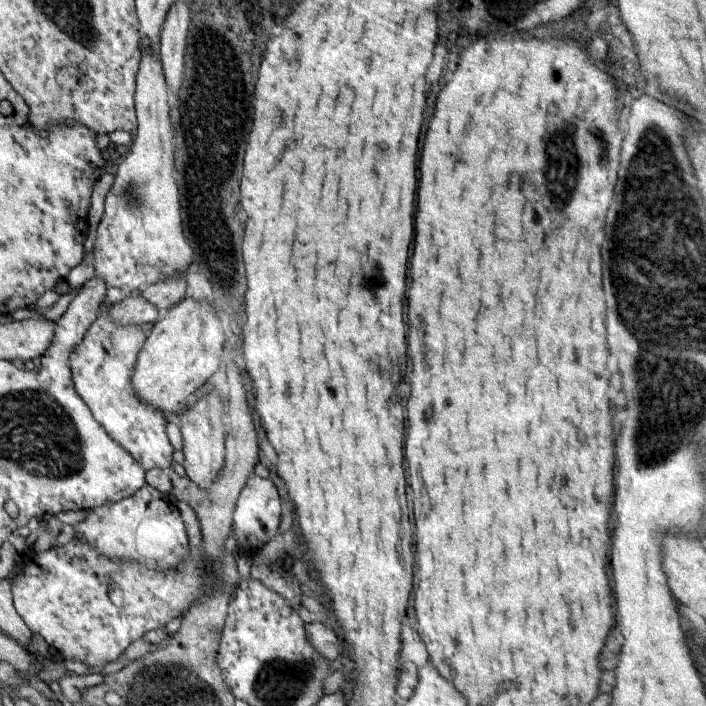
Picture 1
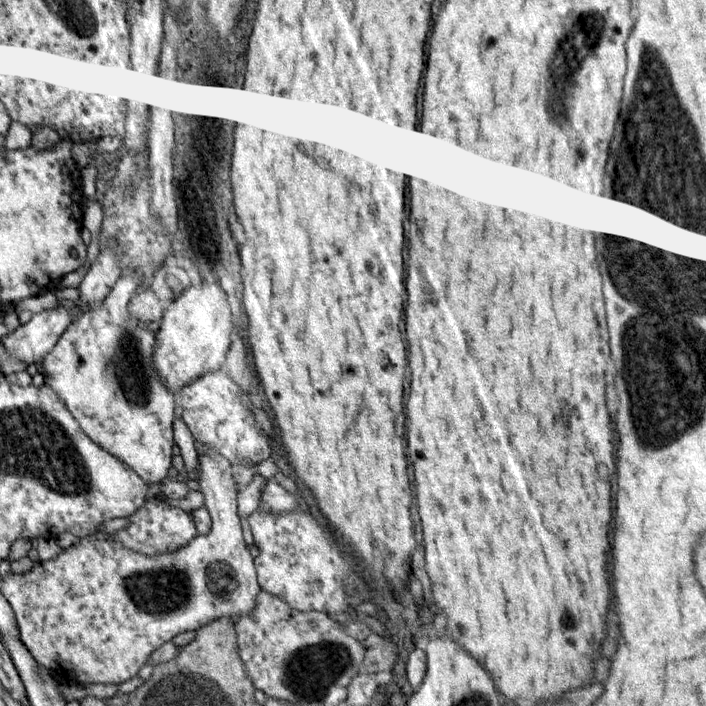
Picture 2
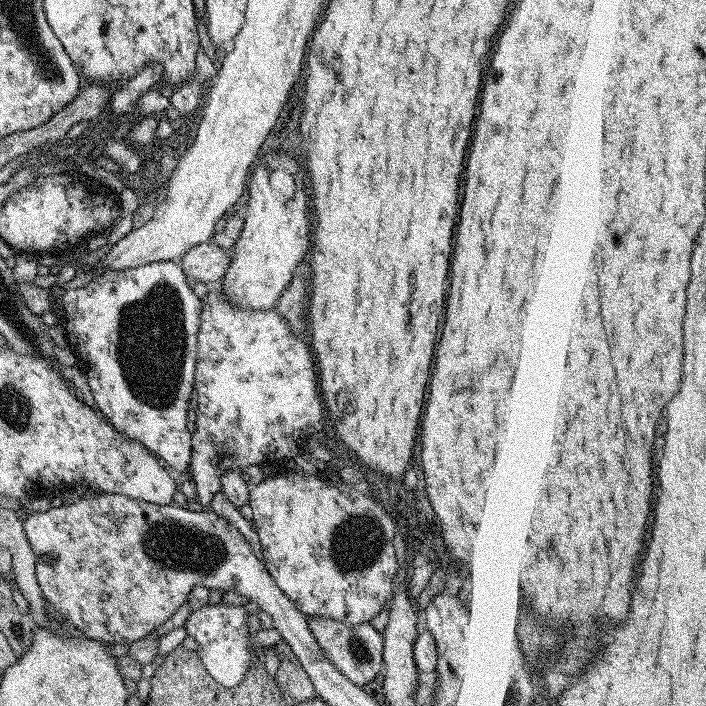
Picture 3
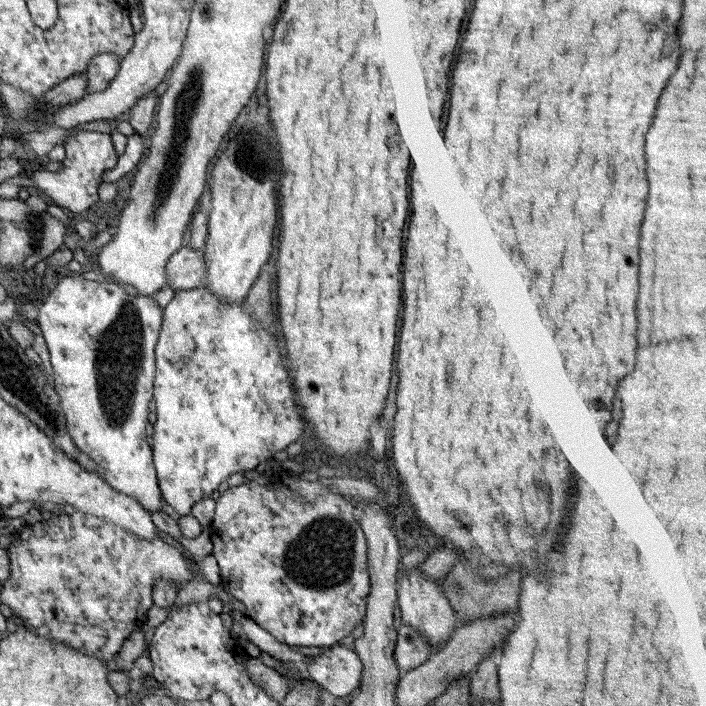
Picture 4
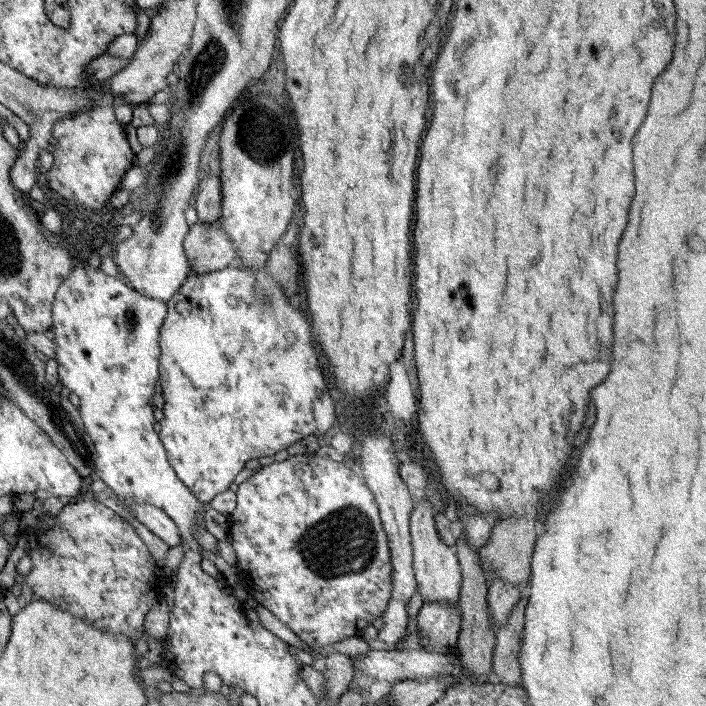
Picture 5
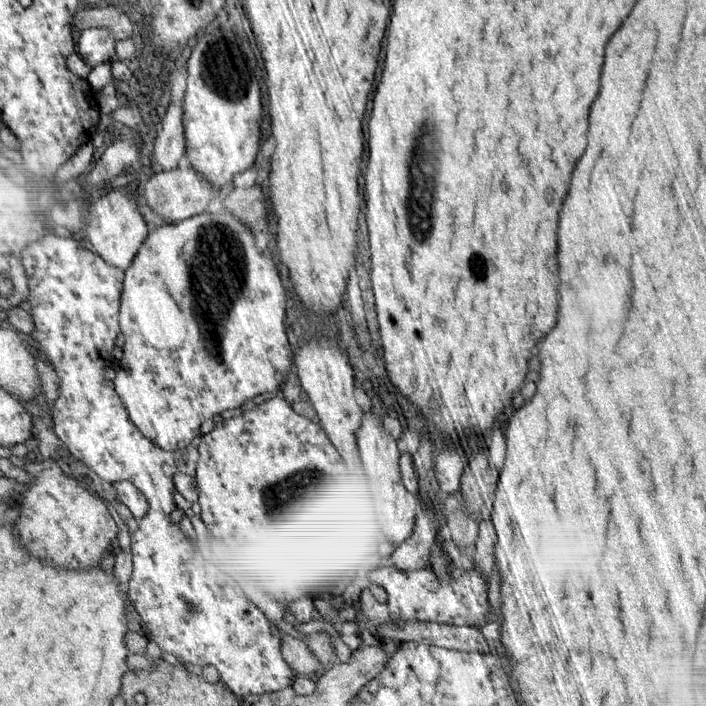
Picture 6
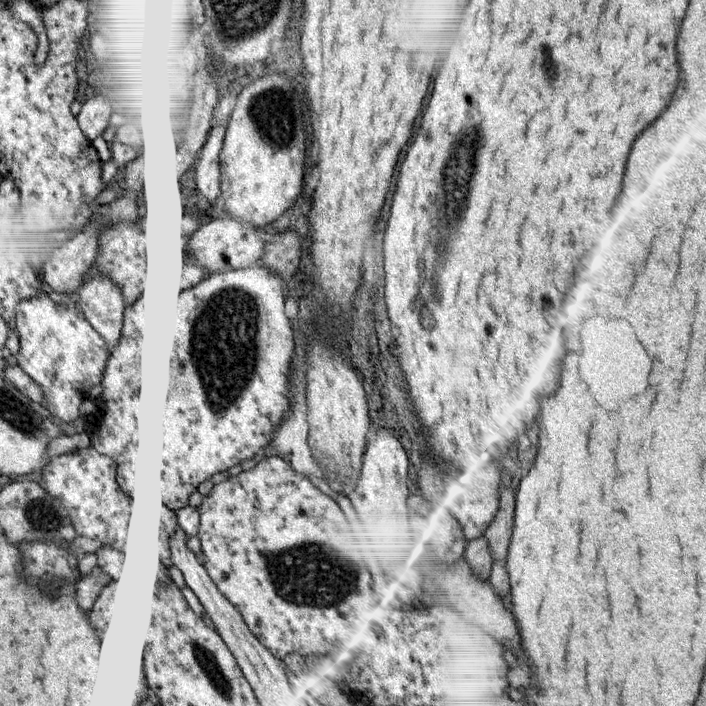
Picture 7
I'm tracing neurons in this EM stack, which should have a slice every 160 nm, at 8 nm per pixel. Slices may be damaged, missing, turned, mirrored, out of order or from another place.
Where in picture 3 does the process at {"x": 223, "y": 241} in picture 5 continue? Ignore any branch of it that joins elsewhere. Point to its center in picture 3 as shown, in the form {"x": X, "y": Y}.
{"x": 205, "y": 263}

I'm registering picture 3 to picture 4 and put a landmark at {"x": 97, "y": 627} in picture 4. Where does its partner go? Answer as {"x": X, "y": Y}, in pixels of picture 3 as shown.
{"x": 128, "y": 603}

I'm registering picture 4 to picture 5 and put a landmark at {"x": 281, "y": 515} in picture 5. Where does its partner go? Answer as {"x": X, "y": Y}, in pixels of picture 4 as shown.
{"x": 265, "y": 523}

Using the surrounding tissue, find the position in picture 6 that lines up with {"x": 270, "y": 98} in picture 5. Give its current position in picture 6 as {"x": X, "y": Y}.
{"x": 229, "y": 60}

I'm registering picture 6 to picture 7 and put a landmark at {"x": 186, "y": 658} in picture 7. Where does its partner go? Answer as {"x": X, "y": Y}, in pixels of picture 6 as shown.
{"x": 190, "y": 594}

